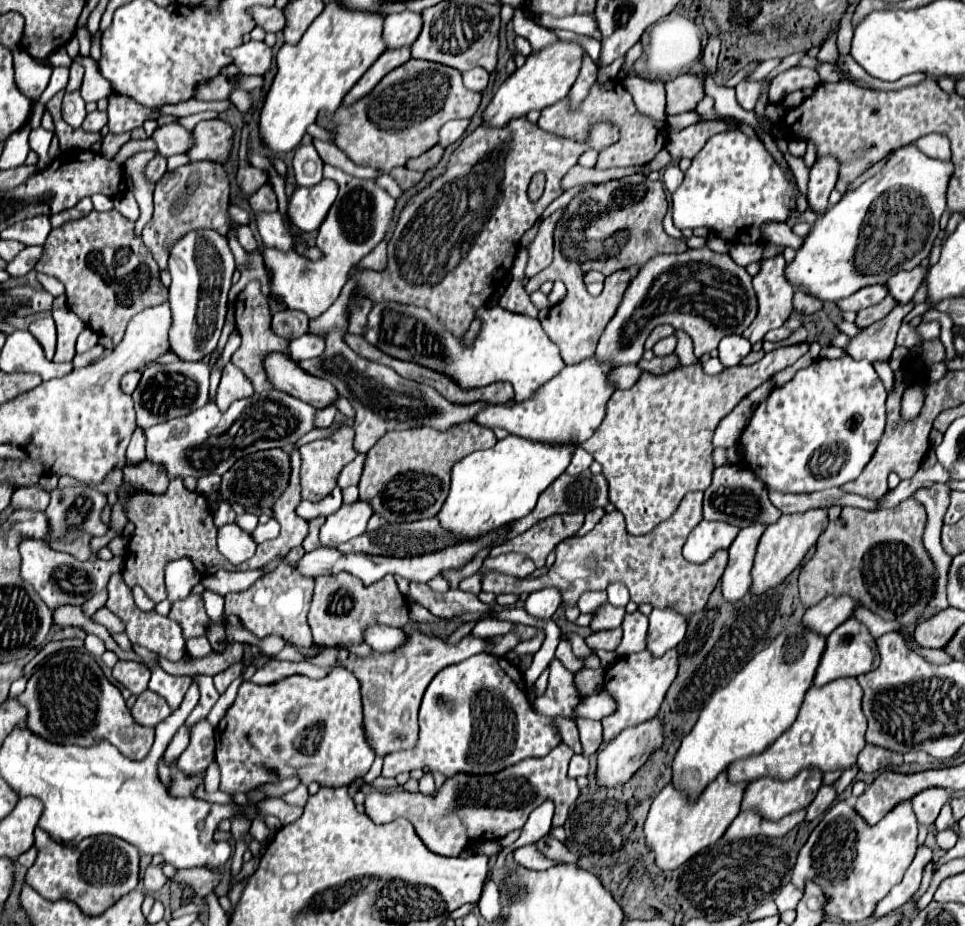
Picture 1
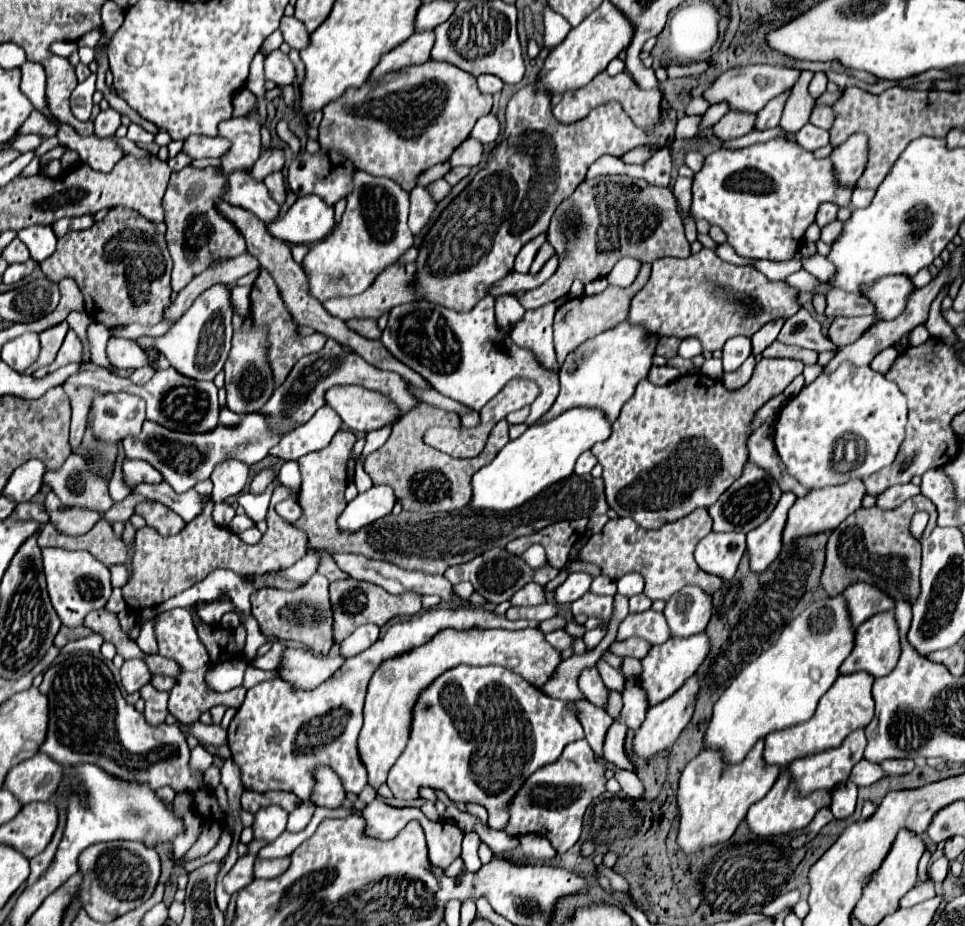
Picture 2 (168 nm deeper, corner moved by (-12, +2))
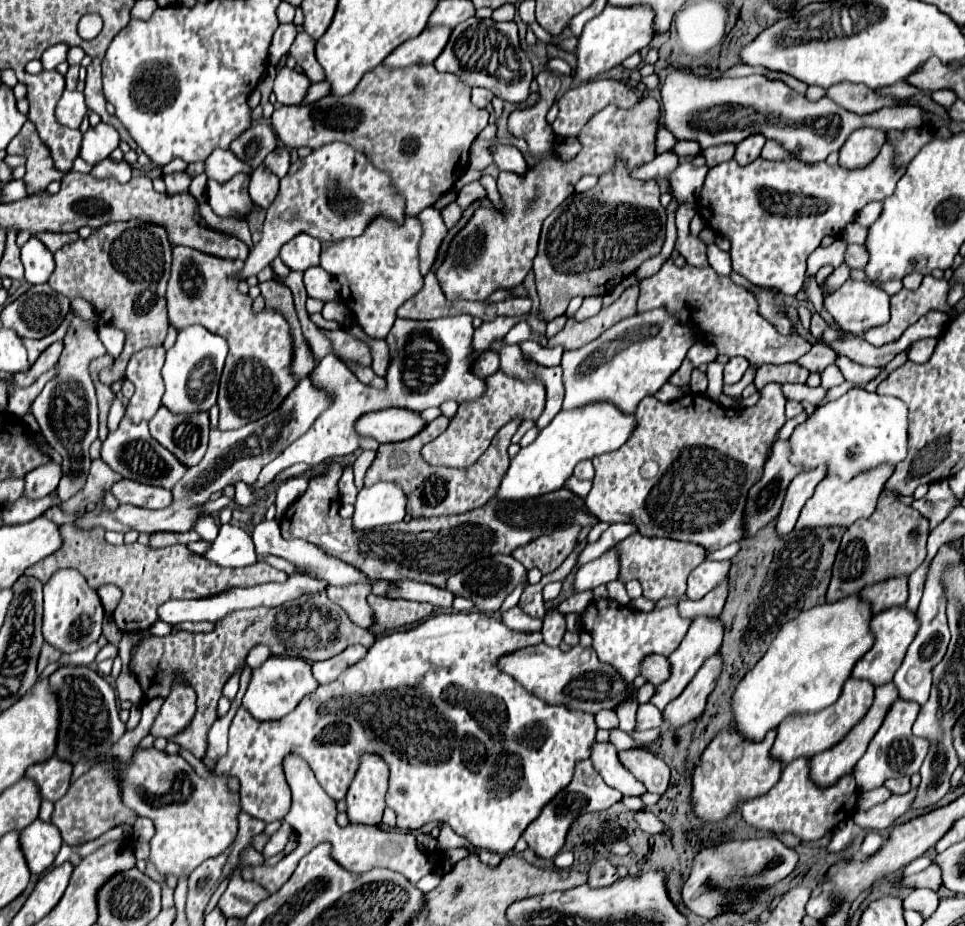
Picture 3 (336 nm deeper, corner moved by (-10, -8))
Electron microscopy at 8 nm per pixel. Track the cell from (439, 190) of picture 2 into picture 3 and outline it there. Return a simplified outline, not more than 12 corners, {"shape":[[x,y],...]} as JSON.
{"shape":[[453,202],[441,212],[445,226],[461,220],[463,210]]}

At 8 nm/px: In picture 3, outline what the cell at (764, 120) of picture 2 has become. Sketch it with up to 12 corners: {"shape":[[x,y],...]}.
{"shape":[[749,136],[737,146],[733,160],[741,166],[759,158],[765,138]]}

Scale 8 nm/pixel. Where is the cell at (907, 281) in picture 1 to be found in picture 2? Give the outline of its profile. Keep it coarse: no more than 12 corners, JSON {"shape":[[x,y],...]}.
{"shape":[[905,274],[879,278],[863,294],[881,320],[897,318],[915,286]]}

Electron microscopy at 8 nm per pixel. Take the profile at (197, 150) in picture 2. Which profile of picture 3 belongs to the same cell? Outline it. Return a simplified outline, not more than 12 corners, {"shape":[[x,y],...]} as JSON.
{"shape":[[215,150],[205,160],[207,178],[225,184],[235,174],[251,174],[229,150]]}

